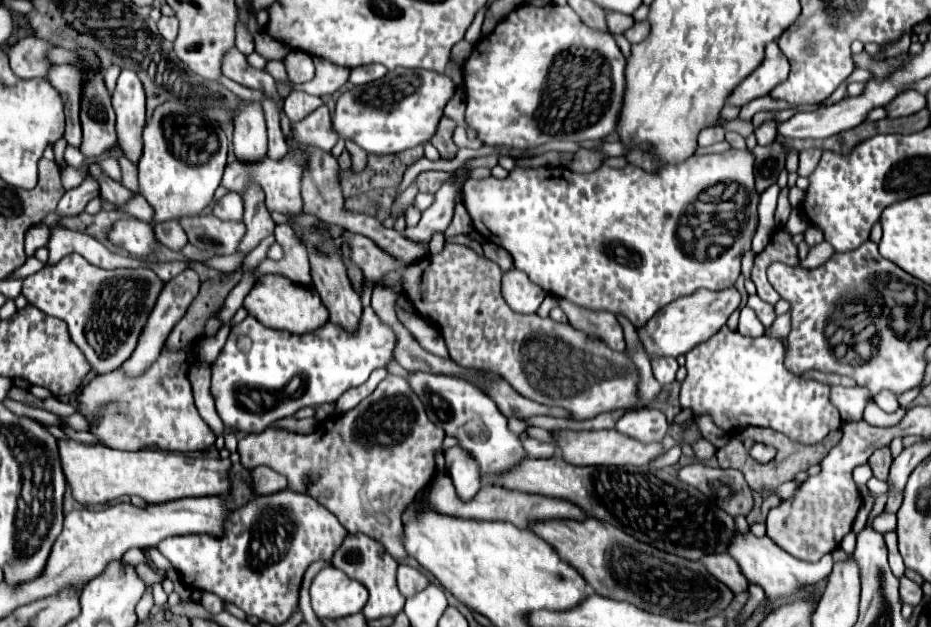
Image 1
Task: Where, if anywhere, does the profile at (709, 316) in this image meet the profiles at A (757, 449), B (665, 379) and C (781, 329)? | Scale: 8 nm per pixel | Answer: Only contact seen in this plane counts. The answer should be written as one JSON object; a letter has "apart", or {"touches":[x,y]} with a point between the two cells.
{"A":"apart","B":{"touches":[665,356]},"C":"apart"}

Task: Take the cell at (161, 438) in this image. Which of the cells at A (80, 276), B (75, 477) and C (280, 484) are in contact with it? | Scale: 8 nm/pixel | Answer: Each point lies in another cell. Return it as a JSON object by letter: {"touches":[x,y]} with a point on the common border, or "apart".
{"A":{"touches":[109,373]},"B":{"touches":[142,448]},"C":"apart"}

